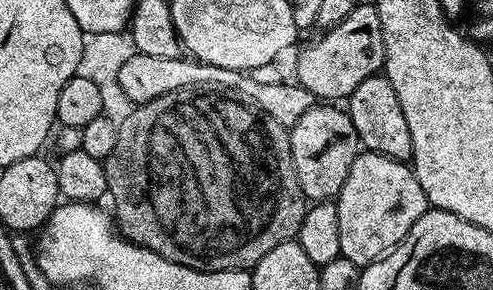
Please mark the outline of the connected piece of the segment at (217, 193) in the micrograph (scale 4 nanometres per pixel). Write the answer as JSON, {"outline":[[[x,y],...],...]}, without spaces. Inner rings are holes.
{"outline":[[[193,88],[167,92],[150,102],[134,105],[132,109],[125,119],[123,117],[120,119],[117,128],[119,140],[115,140],[115,149],[111,152],[111,156],[103,159],[107,176],[107,194],[110,199],[113,197],[112,213],[115,215],[116,229],[122,238],[126,238],[136,246],[147,248],[167,260],[178,262],[180,266],[189,266],[192,270],[248,271],[252,271],[257,261],[267,256],[267,252],[271,252],[271,248],[275,248],[281,242],[296,239],[307,209],[307,199],[301,193],[301,185],[293,167],[289,130],[283,124],[279,124],[279,120],[267,116],[262,110],[236,97],[222,96],[217,92],[198,92]]]}

